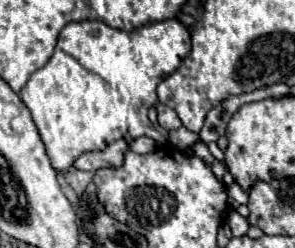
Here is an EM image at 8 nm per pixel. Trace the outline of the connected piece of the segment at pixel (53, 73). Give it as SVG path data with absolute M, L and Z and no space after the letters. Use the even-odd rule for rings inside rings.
M100 20L66 24L52 58L20 90L20 98L28 106L46 144L52 168L68 172L78 156L102 150L102 144L120 138L148 136L178 150L196 144L196 134L184 126L166 132L148 120L148 108L158 102L156 86L182 64L188 52L190 34L178 20L146 24L134 32L110 28ZM64 54L70 54L78 64L64 64Z

